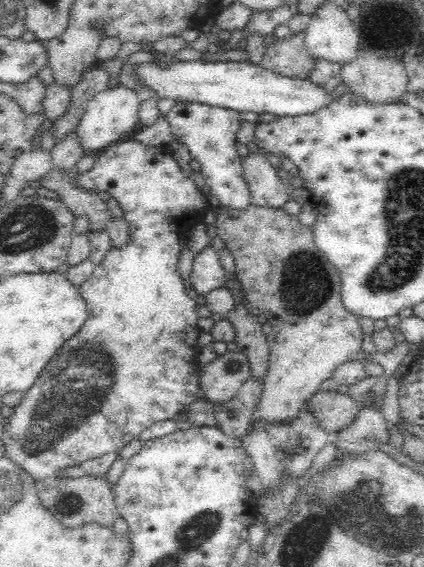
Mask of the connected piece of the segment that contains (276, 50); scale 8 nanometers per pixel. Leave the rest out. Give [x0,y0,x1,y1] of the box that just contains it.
[261,34,317,80]

